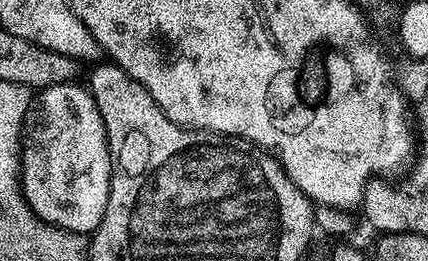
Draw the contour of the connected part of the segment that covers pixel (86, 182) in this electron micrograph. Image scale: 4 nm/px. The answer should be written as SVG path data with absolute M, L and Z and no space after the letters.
M78 82L69 84L53 84L47 88L41 89L31 99L30 108L26 111L26 122L22 125L22 195L25 196L28 206L36 215L45 222L57 228L63 228L69 232L81 232L83 234L93 234L100 226L104 218L104 210L108 206L108 194L110 193L110 143L106 141L106 131L104 130L104 118L100 118L100 110L96 102L90 97L89 91L82 88Z

